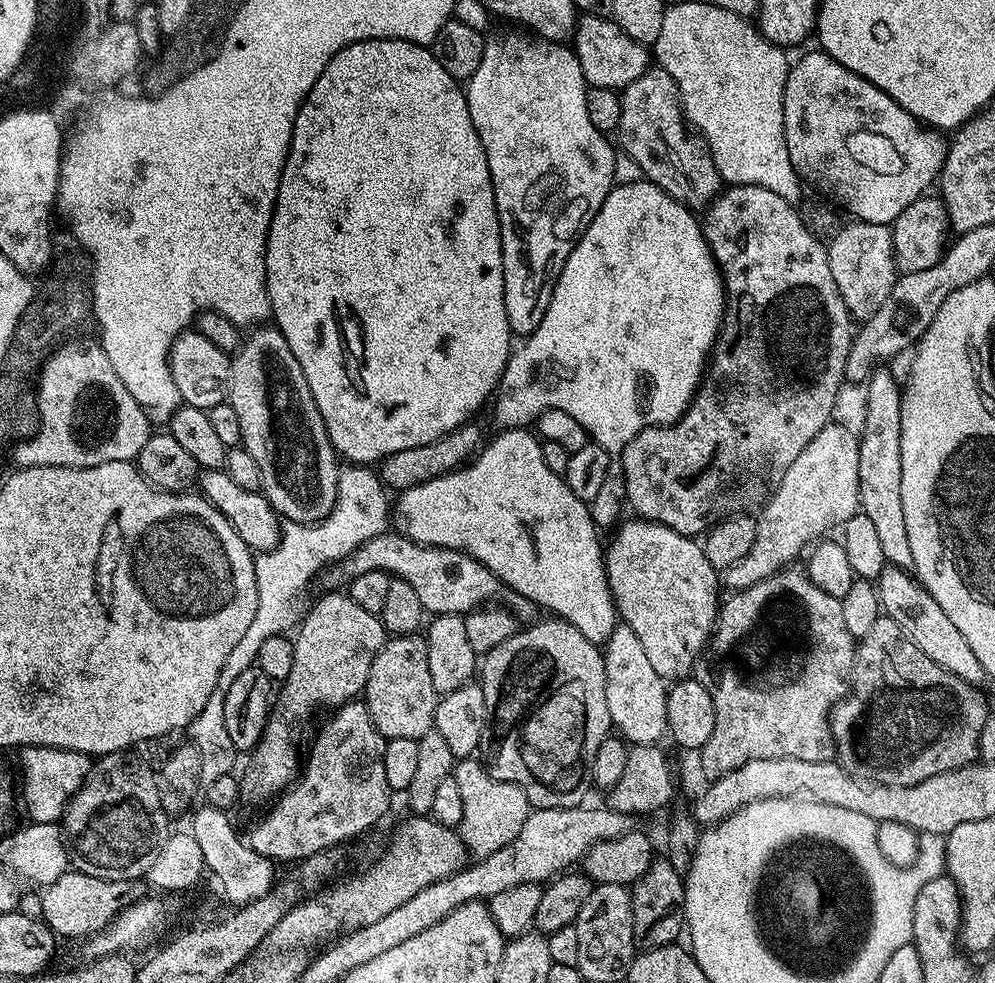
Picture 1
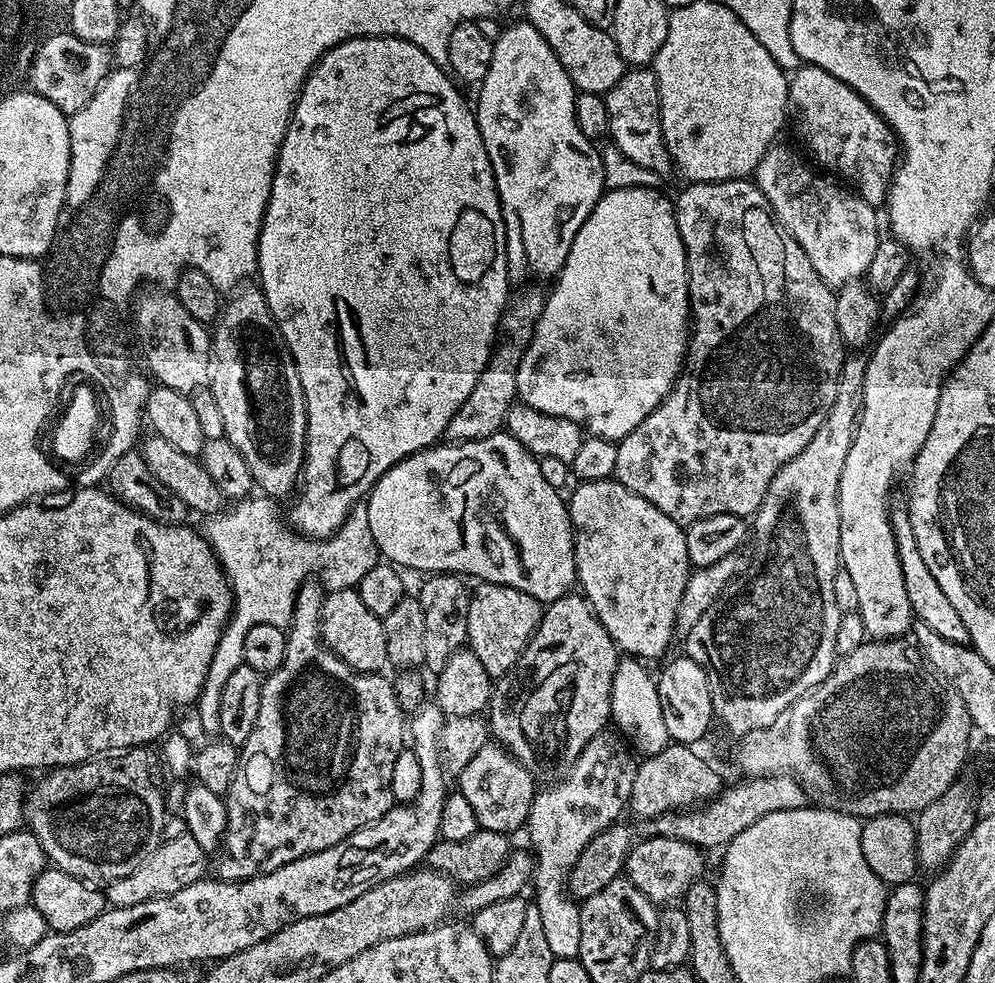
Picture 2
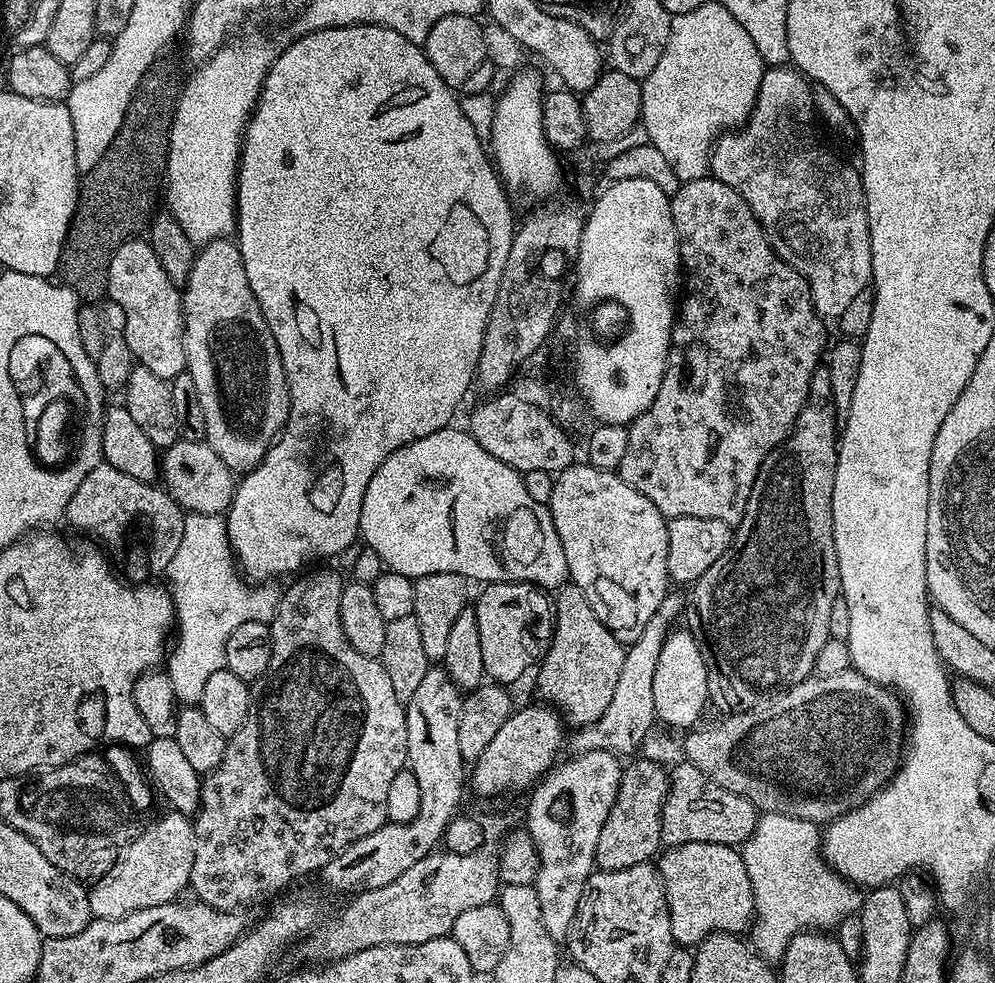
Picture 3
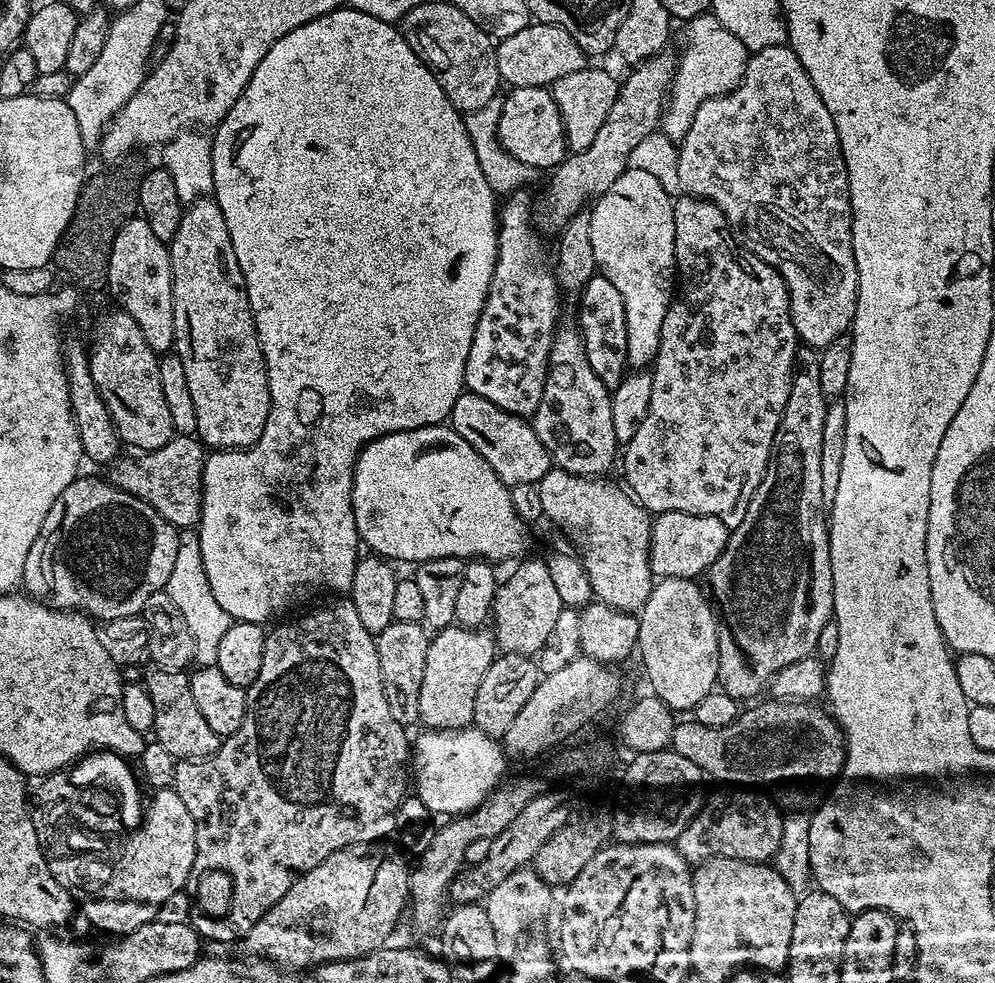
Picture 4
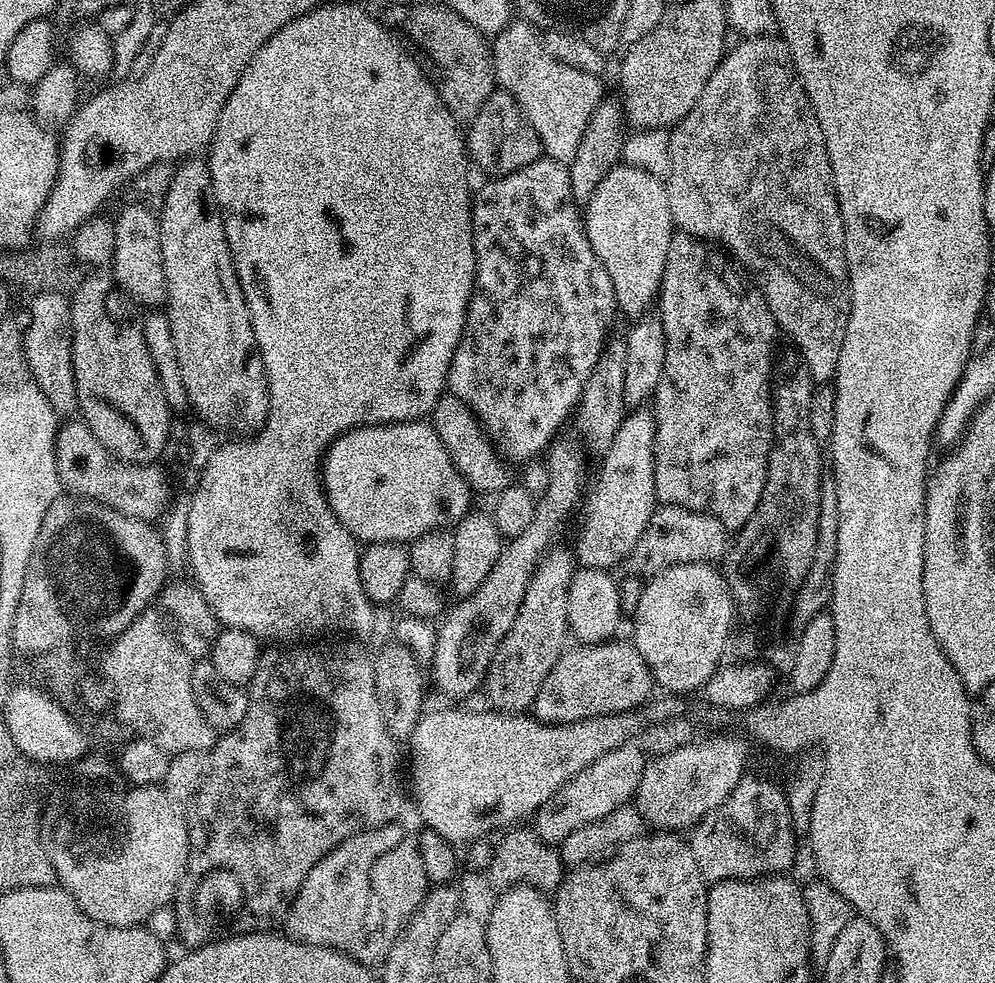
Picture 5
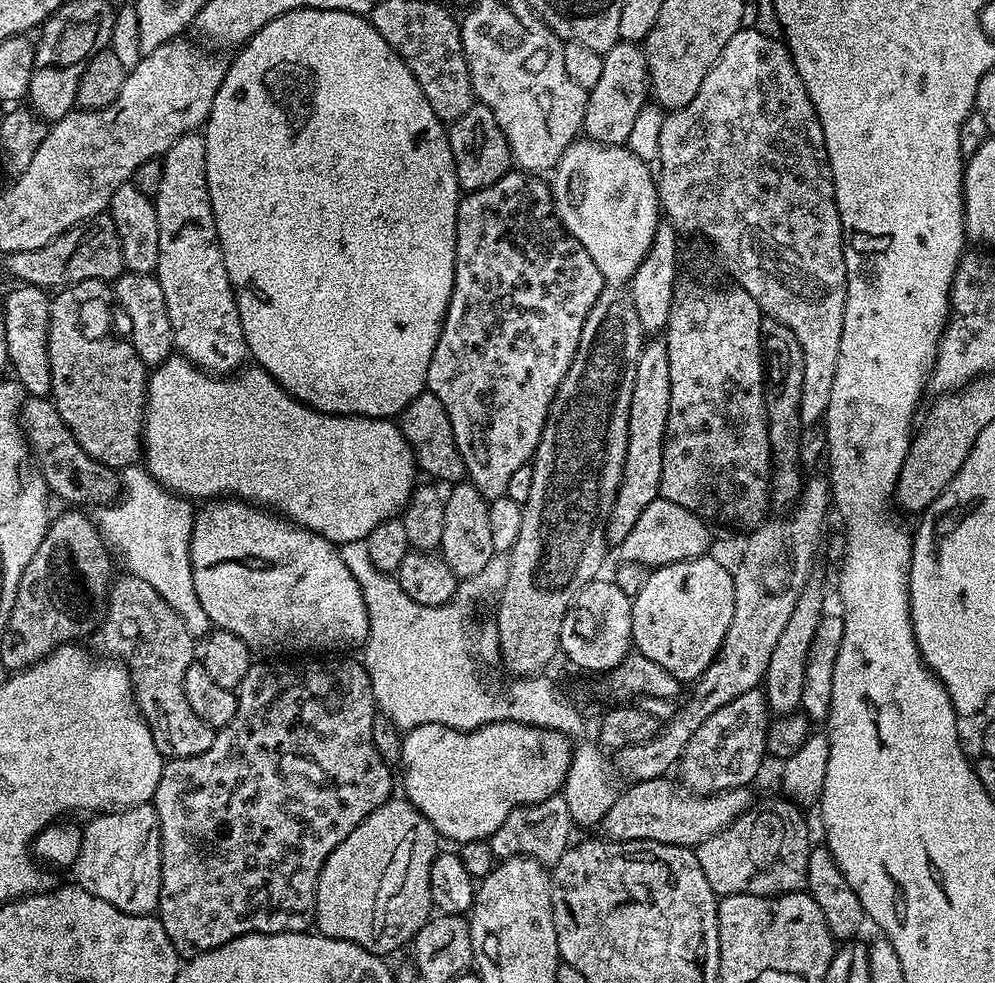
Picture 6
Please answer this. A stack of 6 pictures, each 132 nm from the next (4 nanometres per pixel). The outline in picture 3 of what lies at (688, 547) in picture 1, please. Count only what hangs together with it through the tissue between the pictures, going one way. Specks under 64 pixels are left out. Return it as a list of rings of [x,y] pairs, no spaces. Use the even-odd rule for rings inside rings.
[[[587,462],[571,464],[554,479],[554,494],[550,494],[548,512],[552,515],[554,530],[558,530],[558,542],[566,554],[568,580],[577,584],[586,594],[594,614],[625,646],[633,644],[646,630],[646,622],[662,606],[662,598],[670,591],[666,552],[668,550],[668,520],[646,498],[638,494],[616,472],[607,472]]]

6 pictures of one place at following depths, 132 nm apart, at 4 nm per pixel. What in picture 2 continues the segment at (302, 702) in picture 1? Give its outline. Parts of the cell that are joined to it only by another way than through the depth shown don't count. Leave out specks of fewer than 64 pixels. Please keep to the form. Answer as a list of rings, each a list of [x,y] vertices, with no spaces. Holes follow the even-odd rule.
[[[356,588],[328,592],[320,611],[320,635],[330,651],[359,672],[379,673],[388,664],[384,622],[363,604]]]

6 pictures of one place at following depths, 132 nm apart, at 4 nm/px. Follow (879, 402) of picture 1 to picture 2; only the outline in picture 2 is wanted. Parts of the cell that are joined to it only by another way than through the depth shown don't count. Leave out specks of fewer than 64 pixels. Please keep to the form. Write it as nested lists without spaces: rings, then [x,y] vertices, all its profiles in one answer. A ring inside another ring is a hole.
[[[893,507],[890,519],[894,542],[898,550],[898,562],[902,566],[902,580],[906,582],[906,596],[910,598],[913,617],[919,623],[930,626],[930,630],[934,630],[934,634],[946,638],[946,642],[968,644],[966,622],[962,622],[958,610],[954,610],[954,605],[950,603],[950,598],[946,598],[942,586],[938,586],[934,574],[930,574],[930,570],[926,570],[926,558],[922,558],[922,550],[918,550],[918,538],[914,538],[914,526],[910,526],[910,514],[907,507]]]

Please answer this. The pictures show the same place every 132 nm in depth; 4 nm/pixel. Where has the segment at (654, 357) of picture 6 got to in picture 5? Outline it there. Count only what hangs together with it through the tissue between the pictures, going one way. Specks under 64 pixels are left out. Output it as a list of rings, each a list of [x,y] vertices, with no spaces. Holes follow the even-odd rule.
[[[651,407],[633,408],[625,415],[623,422],[618,426],[618,430],[614,434],[614,438],[608,441],[604,452],[604,465],[600,468],[600,473],[595,473],[594,483],[587,491],[582,500],[582,510],[584,513],[580,516],[580,525],[576,528],[576,548],[574,547],[574,555],[581,565],[585,568],[603,568],[612,570],[615,564],[620,564],[629,559],[634,550],[634,546],[638,546],[638,538],[642,538],[642,530],[646,530],[646,522],[650,522],[650,518],[656,513],[658,501],[656,499],[656,487],[654,486],[654,438],[656,437],[656,414]]]

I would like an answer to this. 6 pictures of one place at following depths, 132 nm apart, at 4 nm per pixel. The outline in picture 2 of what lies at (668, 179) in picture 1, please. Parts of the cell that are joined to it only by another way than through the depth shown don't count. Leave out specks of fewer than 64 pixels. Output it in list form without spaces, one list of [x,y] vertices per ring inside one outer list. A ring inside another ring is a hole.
[[[636,66],[631,70],[625,71],[624,77],[612,87],[608,92],[603,93],[604,101],[606,102],[606,114],[610,114],[610,126],[608,127],[608,136],[611,143],[618,146],[618,150],[622,150],[622,154],[626,154],[626,158],[630,158],[630,162],[638,162],[638,166],[646,166],[646,170],[654,170],[662,178],[667,177],[667,172],[673,171],[672,155],[666,150],[664,139],[662,138],[662,126],[660,125],[660,95],[658,94],[658,82],[656,74],[648,66]]]

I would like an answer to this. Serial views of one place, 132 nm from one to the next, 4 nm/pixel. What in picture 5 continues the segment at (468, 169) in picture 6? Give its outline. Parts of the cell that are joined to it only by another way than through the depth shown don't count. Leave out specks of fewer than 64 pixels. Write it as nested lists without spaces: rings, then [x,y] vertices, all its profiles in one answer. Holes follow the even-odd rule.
[[[494,90],[490,98],[486,98],[482,110],[478,110],[478,114],[467,125],[466,151],[471,163],[488,172],[484,174],[489,177],[522,170],[522,166],[530,166],[530,162],[541,159],[542,156],[538,134],[534,134],[528,125],[516,99],[503,90]]]

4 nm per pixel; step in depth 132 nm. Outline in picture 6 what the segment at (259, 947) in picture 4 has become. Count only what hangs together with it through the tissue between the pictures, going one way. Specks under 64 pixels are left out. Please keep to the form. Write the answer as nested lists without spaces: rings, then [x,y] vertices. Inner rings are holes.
[[[393,798],[382,806],[378,806],[378,810],[374,810],[366,819],[358,822],[358,826],[354,826],[354,830],[350,830],[350,834],[346,834],[346,838],[342,838],[342,842],[338,842],[338,846],[332,851],[330,858],[326,858],[326,862],[322,866],[322,874],[318,874],[318,886],[316,887],[315,931],[322,936],[338,938],[362,946],[362,950],[373,952],[381,958],[387,957],[387,952],[396,952],[404,943],[405,947],[409,942],[415,940],[416,931],[429,920],[434,912],[430,898],[430,866],[438,851],[436,840],[438,841],[438,833],[434,830],[432,823],[407,798]]]

